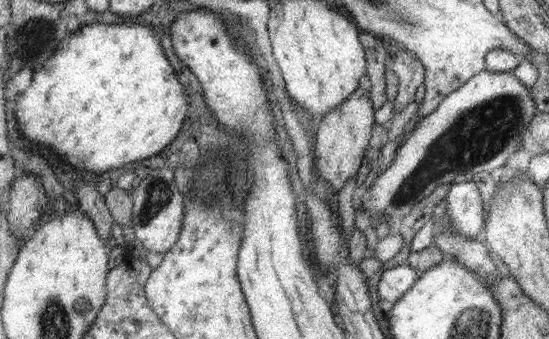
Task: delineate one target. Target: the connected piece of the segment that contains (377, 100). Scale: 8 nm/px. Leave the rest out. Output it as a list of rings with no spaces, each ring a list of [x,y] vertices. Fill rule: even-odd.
[[[360,31],[359,38],[367,58],[366,74],[370,80],[370,91],[367,95],[375,110],[378,110],[387,100],[385,74],[390,54],[386,44],[373,35]]]

